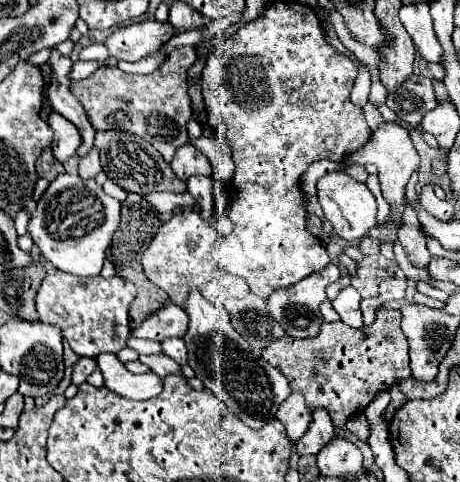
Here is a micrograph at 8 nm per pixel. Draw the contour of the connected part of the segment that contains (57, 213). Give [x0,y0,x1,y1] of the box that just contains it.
[29,173,121,277]

